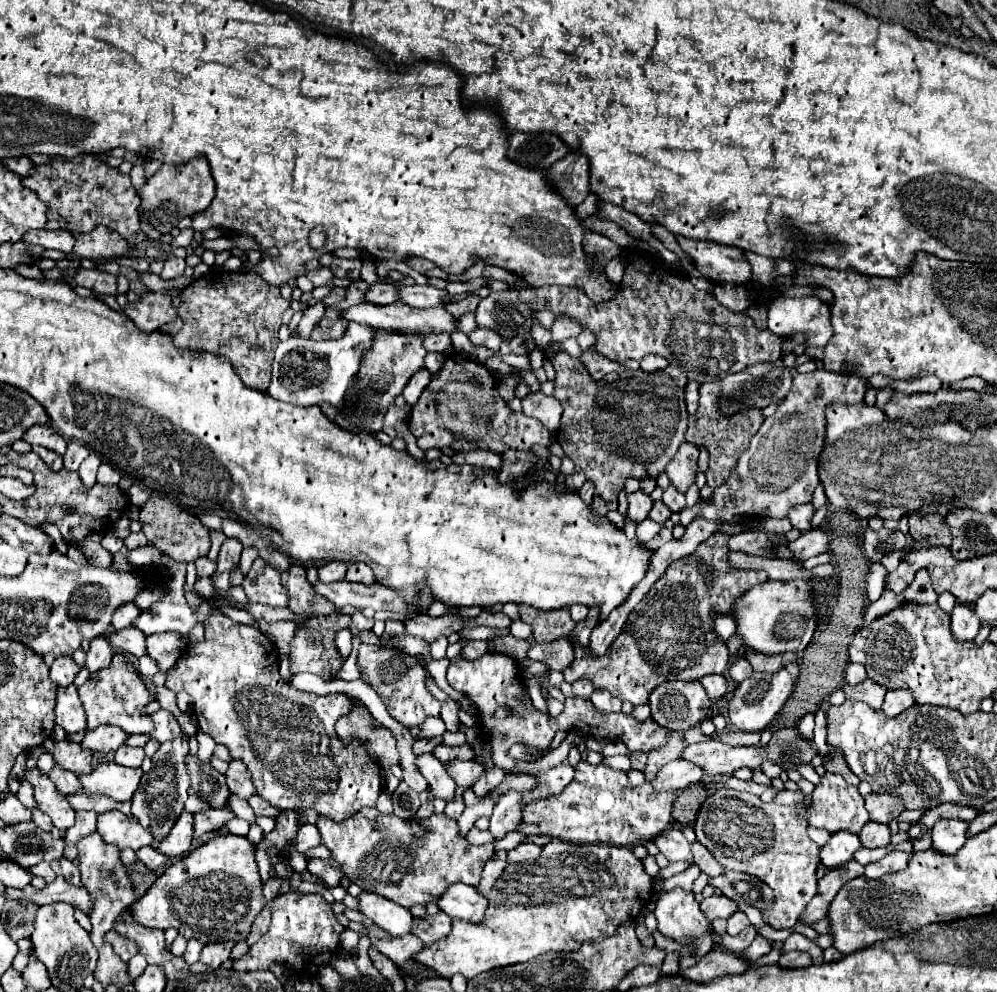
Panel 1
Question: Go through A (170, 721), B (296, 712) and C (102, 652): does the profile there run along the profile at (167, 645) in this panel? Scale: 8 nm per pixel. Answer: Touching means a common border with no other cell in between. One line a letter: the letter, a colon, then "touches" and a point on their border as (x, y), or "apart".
A: apart
B: touches (178, 659)
C: apart

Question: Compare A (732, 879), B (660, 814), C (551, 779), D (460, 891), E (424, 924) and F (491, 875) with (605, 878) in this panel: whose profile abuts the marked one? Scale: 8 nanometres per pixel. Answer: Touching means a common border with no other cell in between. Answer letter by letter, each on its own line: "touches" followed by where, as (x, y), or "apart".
A: apart
B: touches (589, 843)
C: apart
D: touches (473, 921)
E: touches (443, 937)
F: touches (497, 879)

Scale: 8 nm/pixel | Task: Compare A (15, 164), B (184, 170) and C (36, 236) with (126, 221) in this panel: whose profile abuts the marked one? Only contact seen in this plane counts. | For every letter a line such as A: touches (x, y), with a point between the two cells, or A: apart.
A: touches (31, 173)
B: touches (138, 206)
C: touches (59, 228)

